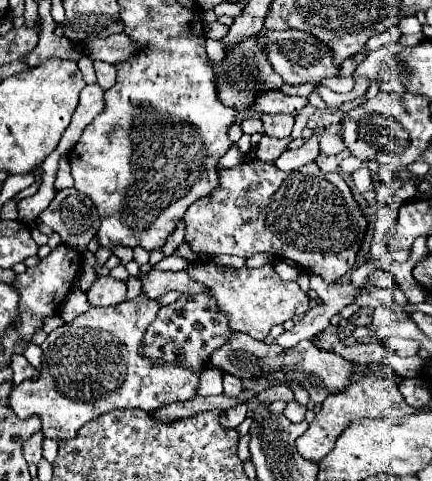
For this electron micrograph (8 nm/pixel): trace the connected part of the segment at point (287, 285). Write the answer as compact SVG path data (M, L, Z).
M185 242L177 246L173 254L189 262L185 272L191 276L191 280L207 286L207 294L217 300L217 308L227 316L231 330L245 332L255 340L265 340L271 326L283 324L285 320L301 316L309 310L309 296L295 282L283 282L275 274L273 264L267 264L265 268L219 266L213 256L197 254Z

